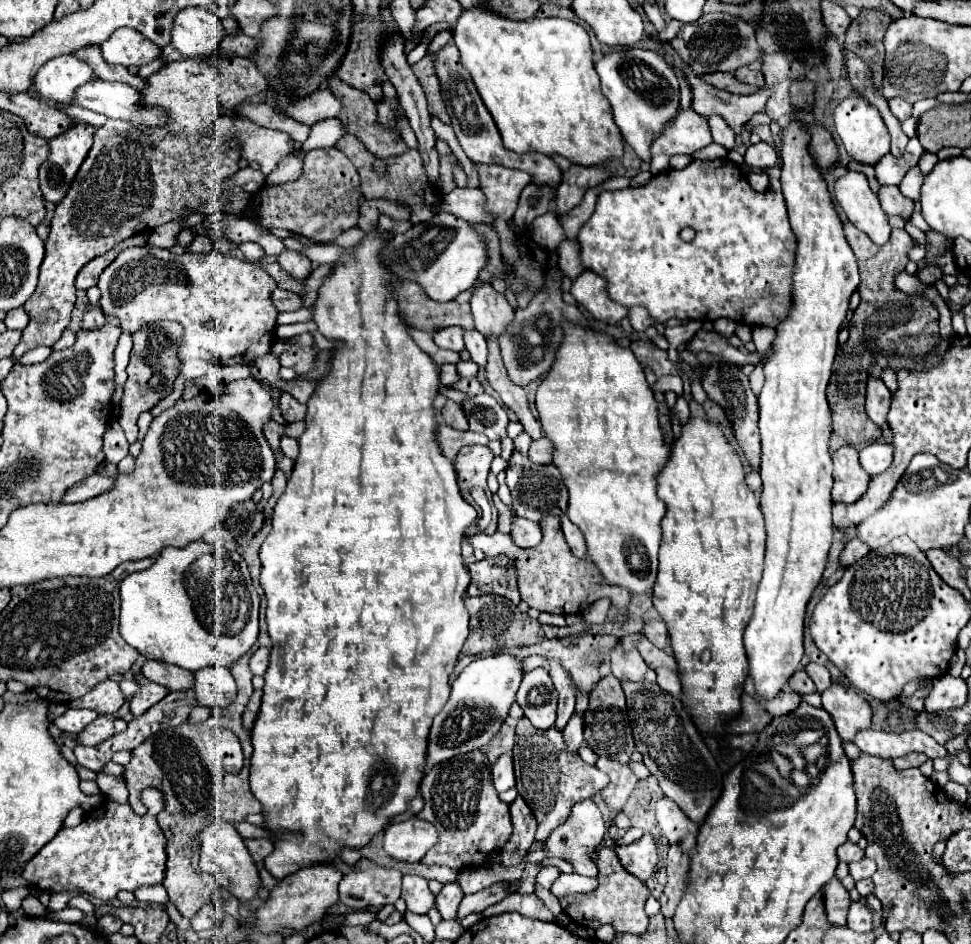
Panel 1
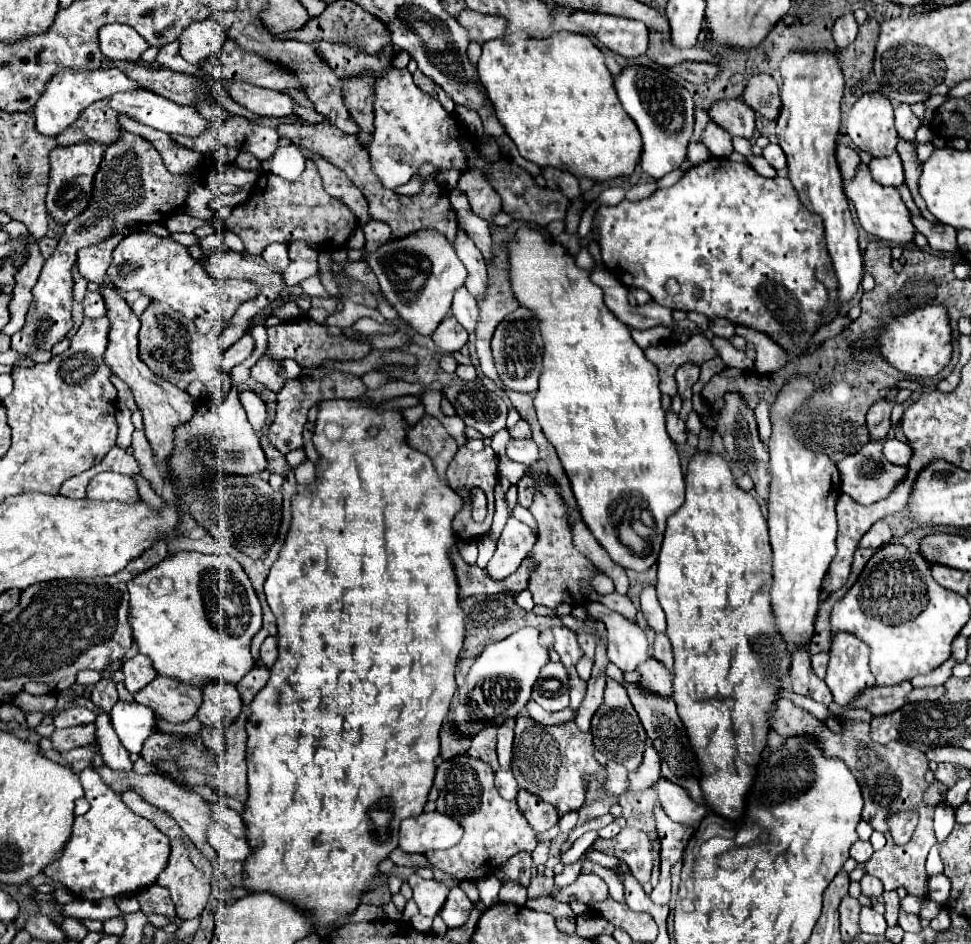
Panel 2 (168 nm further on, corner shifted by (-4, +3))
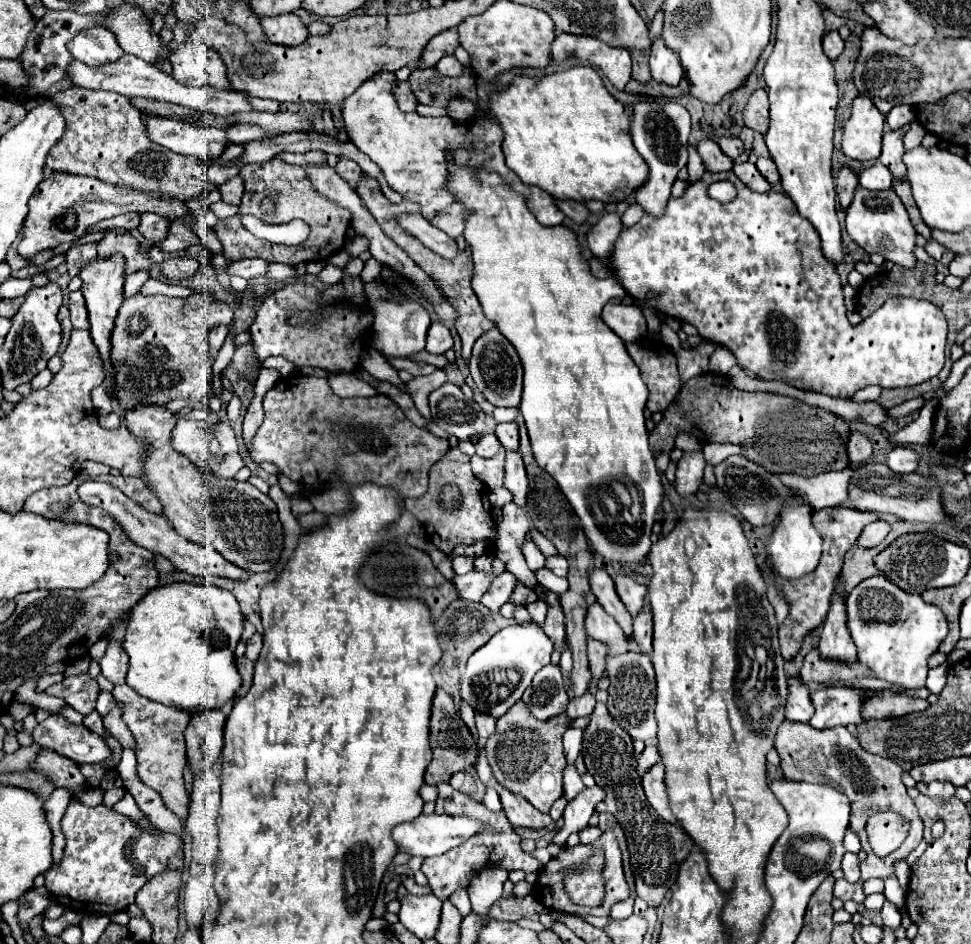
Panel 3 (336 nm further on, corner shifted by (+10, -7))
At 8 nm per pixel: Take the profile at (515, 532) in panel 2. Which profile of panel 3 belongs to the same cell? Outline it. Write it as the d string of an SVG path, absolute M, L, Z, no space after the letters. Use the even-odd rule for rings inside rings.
M470 571L466 575L456 575L452 579L458 595L466 601L480 601L482 595L486 593L486 589L490 587L490 581L494 579L494 575L484 575L480 571Z

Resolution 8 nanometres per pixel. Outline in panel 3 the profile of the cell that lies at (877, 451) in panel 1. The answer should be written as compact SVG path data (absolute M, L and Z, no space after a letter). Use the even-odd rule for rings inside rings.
M896 447L888 453L886 465L894 471L894 473L912 473L918 469L920 463L920 453L912 447Z

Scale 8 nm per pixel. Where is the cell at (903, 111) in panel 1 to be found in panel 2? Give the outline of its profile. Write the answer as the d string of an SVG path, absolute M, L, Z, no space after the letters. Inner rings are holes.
M898 105L896 107L896 131L898 131L898 137L900 139L906 139L906 141L914 141L914 135L916 135L916 129L920 127L920 121L916 119L916 115L912 113L910 105Z

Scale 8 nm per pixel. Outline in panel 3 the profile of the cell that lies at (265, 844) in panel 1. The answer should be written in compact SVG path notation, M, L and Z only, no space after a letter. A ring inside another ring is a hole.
M126 683L116 685L112 691L114 699L122 703L124 709L124 723L134 735L136 741L136 775L138 779L156 789L166 803L170 811L174 811L178 817L188 817L188 795L184 789L184 777L182 771L186 767L186 747L184 747L184 729L190 723L190 715L186 711L180 711L176 707L166 707L162 703L150 701L146 697L140 697L132 687Z

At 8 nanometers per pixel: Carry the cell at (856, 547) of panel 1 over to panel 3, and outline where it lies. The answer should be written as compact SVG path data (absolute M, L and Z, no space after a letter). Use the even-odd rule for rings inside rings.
M878 519L878 521L870 523L862 531L862 535L858 537L858 545L862 545L862 547L874 547L874 545L878 545L878 543L884 541L884 537L888 535L888 531L890 531L890 525L886 521Z

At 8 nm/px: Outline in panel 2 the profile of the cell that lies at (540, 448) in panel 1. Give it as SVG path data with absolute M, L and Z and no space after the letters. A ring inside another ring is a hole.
M512 439L506 447L506 455L512 459L512 461L518 461L526 467L534 465L540 461L538 457L538 445L534 445L532 439L526 439L526 441L516 441Z

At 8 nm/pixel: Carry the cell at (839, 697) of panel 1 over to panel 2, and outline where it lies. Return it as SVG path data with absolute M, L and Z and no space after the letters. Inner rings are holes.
M838 633L830 647L830 663L826 685L834 695L834 703L850 709L856 697L874 687L874 675L868 667L870 649L848 633Z

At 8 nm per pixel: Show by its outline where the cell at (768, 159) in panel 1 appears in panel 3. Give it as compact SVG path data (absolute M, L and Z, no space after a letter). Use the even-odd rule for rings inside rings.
M758 157L758 161L756 161L756 167L758 167L758 171L772 183L772 185L776 185L778 181L780 181L780 173L776 171L776 163L772 163L772 159L766 159L766 157Z

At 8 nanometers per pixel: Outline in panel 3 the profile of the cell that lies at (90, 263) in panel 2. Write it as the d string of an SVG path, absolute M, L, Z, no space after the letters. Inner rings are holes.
M76 243L66 251L66 261L68 261L68 271L72 277L78 275L80 267L84 263L80 261L88 261L96 257L96 243Z

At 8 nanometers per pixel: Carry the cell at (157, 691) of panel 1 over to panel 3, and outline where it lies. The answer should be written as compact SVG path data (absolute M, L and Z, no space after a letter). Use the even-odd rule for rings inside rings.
M110 639L108 649L104 653L104 657L100 659L100 667L106 679L110 679L114 685L116 683L124 683L126 681L126 671L128 671L128 655L122 647L120 641Z

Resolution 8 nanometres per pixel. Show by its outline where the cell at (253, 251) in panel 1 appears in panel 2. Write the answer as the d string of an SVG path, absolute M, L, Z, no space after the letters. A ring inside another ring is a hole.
M272 243L272 245L268 245L268 247L264 249L264 253L262 253L262 259L264 259L270 267L274 267L274 269L278 269L278 271L284 271L284 269L288 267L288 263L290 263L290 259L288 259L288 245L282 245L282 243Z

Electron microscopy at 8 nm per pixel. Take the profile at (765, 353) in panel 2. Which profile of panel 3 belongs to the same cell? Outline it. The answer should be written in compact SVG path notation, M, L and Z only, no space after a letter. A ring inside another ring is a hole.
M866 387L866 389L858 391L858 393L852 397L852 401L878 401L878 399L880 399L880 393L882 393L880 387Z

